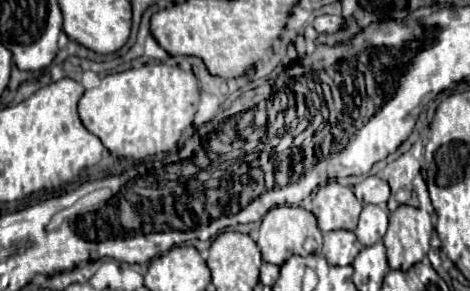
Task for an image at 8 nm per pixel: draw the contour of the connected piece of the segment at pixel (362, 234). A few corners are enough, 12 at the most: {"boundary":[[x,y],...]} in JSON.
{"boundary":[[365,205],[355,229],[359,243],[371,247],[387,233],[389,213]]}

